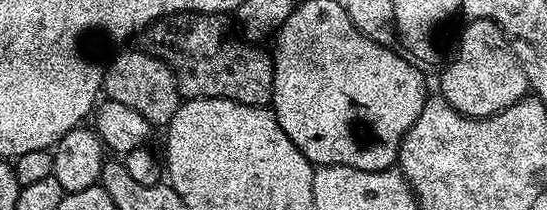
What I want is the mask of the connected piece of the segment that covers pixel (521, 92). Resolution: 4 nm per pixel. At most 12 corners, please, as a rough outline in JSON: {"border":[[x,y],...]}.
{"border":[[489,18],[462,27],[441,97],[491,118],[529,94],[523,62]]}

